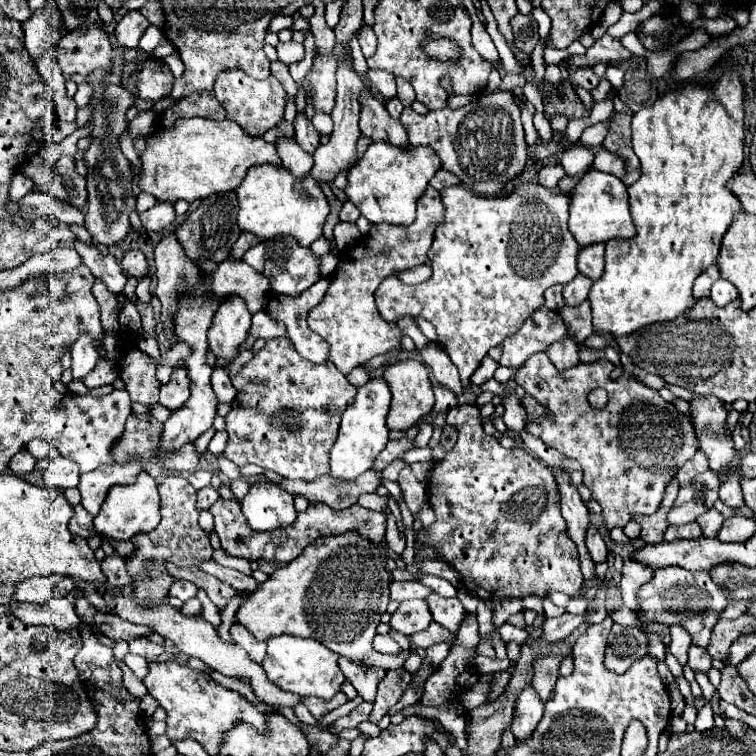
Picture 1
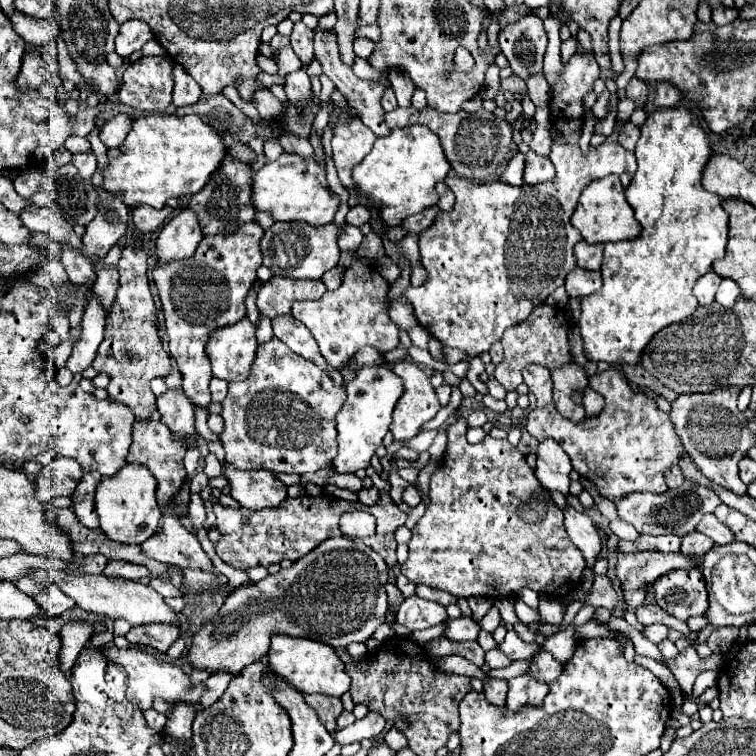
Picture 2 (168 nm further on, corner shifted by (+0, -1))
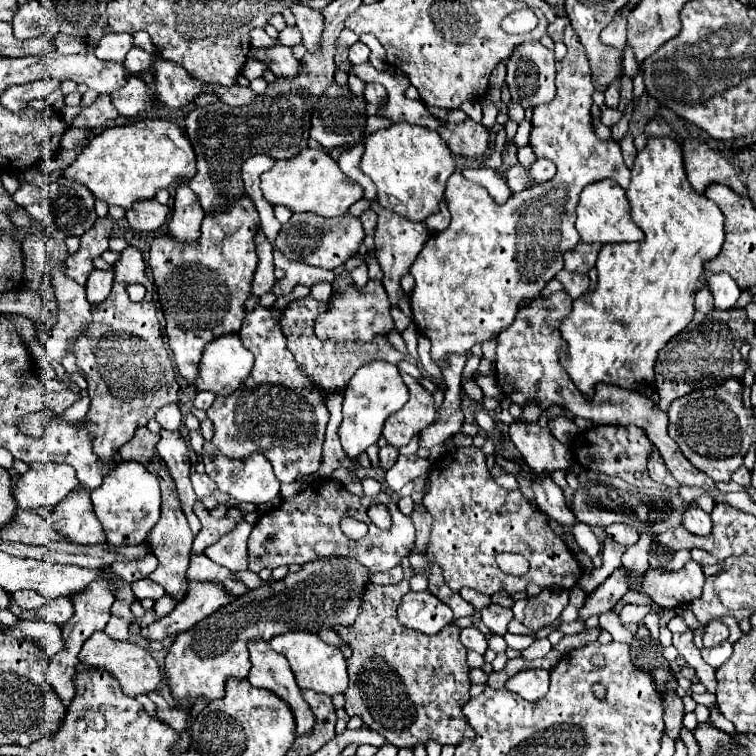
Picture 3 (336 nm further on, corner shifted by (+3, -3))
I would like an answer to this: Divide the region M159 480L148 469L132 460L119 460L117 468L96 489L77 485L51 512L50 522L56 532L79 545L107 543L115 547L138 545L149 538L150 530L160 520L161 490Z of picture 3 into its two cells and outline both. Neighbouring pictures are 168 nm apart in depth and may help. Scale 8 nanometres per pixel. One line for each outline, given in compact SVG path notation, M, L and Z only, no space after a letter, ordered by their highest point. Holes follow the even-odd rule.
M119 460L117 468L105 477L102 485L91 490L93 511L104 528L105 543L129 547L147 541L150 530L160 520L161 490L158 482L156 476L141 464Z
M77 485L51 512L50 522L56 532L79 545L105 543L104 528L98 522L91 502L91 490Z

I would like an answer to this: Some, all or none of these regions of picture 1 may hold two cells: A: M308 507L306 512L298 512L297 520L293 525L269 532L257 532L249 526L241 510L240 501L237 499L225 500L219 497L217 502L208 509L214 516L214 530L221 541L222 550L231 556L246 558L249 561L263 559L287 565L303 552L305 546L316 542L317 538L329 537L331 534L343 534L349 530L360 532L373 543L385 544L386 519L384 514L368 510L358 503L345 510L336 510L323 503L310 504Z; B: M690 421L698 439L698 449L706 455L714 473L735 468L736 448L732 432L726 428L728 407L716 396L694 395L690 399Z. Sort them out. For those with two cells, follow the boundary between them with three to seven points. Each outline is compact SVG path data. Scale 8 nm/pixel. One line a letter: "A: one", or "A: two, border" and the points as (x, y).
A: one
B: one

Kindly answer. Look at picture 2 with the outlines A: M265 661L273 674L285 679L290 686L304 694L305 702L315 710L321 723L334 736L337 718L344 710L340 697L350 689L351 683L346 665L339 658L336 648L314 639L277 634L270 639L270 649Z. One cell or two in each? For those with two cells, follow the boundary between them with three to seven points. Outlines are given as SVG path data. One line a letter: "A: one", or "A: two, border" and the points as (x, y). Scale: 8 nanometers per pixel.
A: two, border (305, 696), (308, 693), (321, 693), (339, 697)

